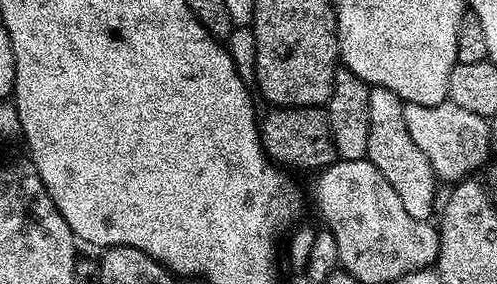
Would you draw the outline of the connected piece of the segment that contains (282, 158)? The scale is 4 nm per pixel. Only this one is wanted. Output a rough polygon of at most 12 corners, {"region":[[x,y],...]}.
{"region":[[316,105],[274,107],[261,118],[266,156],[321,171],[338,152]]}

